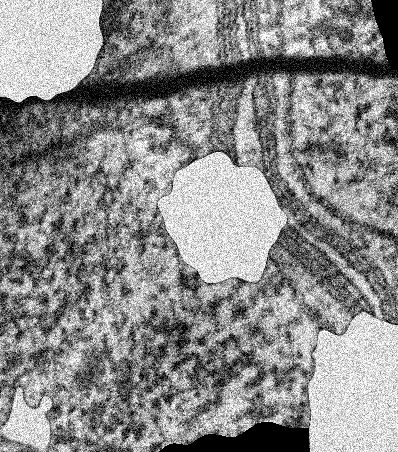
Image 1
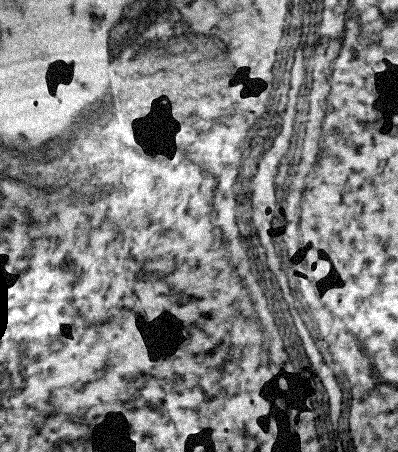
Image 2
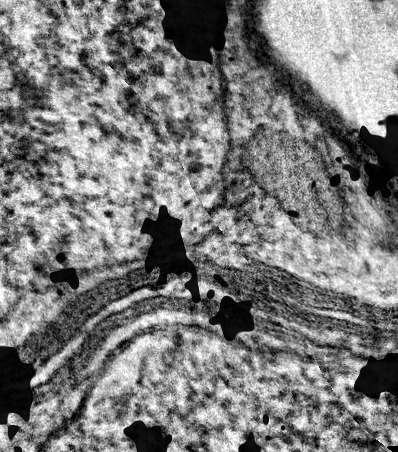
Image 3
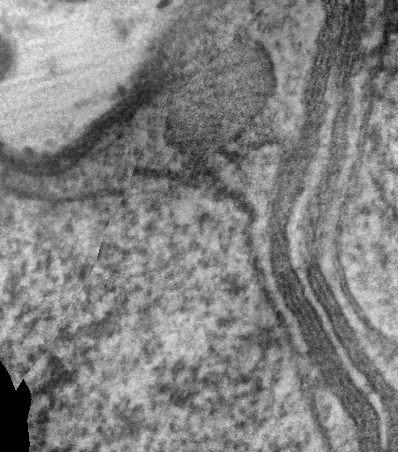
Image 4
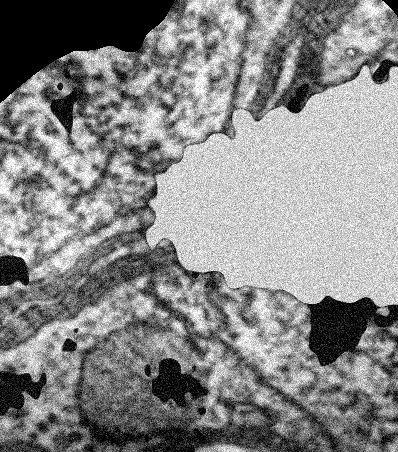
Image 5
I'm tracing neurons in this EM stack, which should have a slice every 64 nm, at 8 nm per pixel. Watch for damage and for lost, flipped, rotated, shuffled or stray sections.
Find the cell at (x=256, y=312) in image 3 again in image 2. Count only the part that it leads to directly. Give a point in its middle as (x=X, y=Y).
(x=264, y=198)

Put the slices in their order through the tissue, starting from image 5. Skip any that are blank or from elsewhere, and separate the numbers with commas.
5, 4, 2, 1, 3

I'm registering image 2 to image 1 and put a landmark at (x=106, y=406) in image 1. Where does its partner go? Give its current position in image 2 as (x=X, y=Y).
(x=61, y=444)

